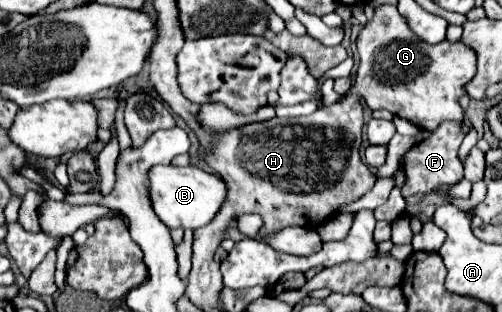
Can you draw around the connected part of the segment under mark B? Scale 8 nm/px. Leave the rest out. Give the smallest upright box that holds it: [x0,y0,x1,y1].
[148,165,226,229]

